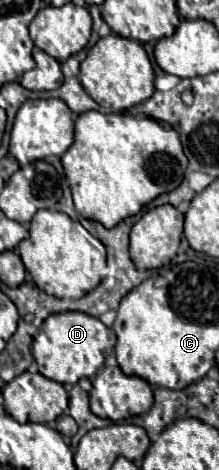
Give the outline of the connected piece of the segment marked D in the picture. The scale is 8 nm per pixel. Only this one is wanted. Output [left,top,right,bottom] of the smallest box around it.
[32,312,116,384]

